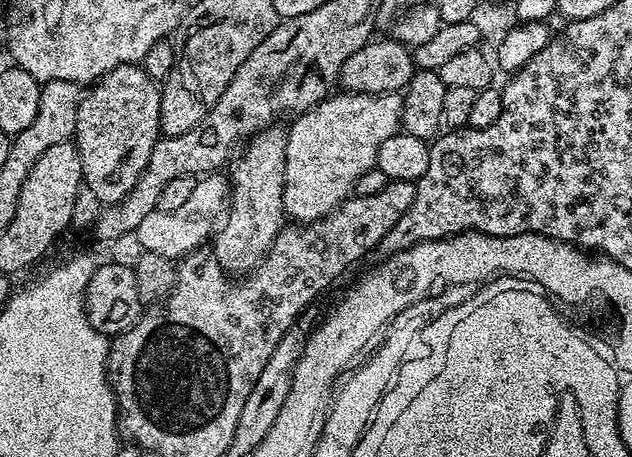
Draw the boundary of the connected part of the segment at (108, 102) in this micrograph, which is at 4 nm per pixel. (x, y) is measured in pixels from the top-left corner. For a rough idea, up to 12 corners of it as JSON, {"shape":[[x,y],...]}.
{"shape":[[143,65],[103,74],[78,104],[83,185],[102,204],[138,184],[162,137]]}

